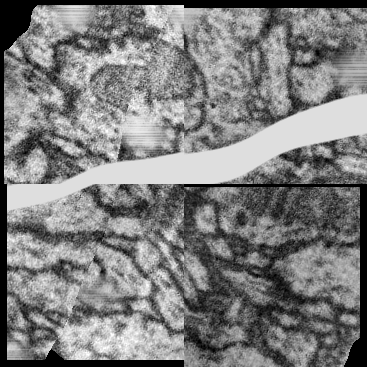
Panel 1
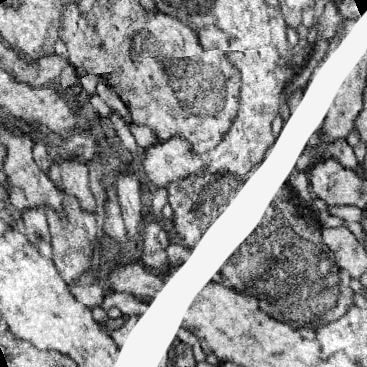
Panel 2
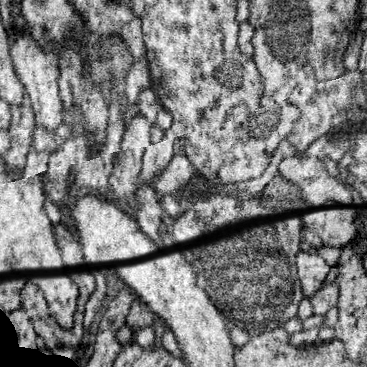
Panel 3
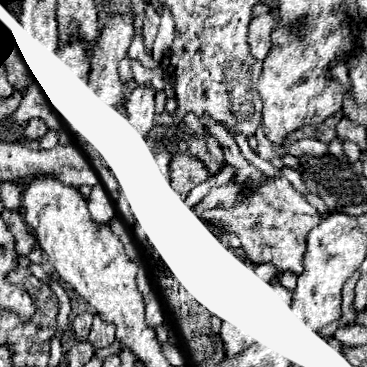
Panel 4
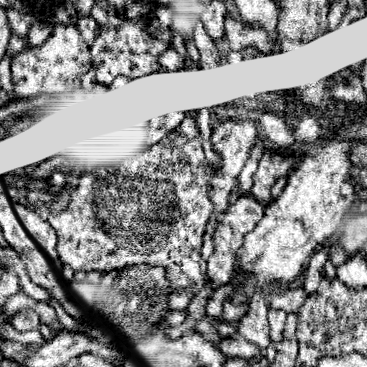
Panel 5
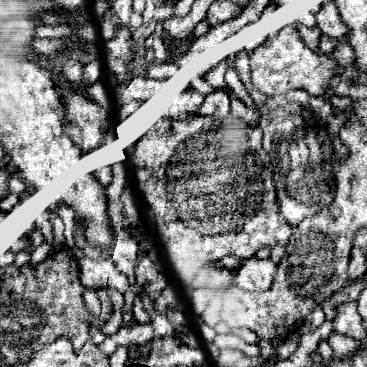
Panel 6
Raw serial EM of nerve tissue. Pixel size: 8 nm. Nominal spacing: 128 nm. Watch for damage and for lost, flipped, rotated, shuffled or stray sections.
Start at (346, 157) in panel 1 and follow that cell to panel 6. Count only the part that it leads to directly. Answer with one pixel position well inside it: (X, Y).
(256, 277)

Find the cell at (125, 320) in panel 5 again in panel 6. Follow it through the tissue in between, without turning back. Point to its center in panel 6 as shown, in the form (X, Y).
(222, 278)

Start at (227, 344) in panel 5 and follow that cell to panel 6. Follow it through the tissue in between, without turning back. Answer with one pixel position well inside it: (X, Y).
(210, 195)

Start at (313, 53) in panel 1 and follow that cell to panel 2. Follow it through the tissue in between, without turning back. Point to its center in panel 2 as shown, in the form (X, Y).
(343, 152)

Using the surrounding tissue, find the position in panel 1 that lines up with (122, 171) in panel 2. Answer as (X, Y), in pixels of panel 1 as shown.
(155, 200)

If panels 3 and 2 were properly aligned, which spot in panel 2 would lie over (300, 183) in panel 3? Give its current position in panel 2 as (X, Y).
(259, 133)

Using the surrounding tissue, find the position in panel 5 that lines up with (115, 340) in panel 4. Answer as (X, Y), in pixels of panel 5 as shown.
(241, 343)

